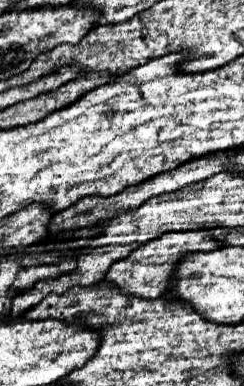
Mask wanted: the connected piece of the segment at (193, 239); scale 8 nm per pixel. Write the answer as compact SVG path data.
M173 231L173 233L163 233L161 237L147 241L141 245L141 249L135 249L129 257L115 261L109 271L105 273L103 281L113 283L121 293L141 297L141 299L159 299L167 287L169 287L169 277L175 269L175 263L181 259L181 255L191 253L191 251L213 251L217 249L219 243L215 237L211 237L207 231Z

